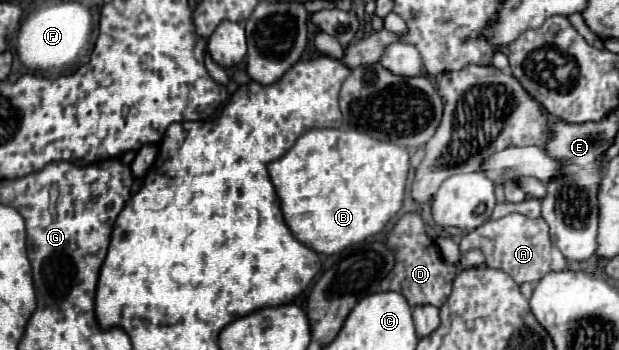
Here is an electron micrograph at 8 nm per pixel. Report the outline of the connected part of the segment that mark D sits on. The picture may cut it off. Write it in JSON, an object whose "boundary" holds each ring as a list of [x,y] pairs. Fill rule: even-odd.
{"boundary":[[[417,212],[403,214],[397,220],[397,224],[393,226],[393,230],[389,232],[387,246],[395,252],[397,262],[395,262],[395,268],[391,270],[391,274],[381,282],[381,290],[397,292],[397,286],[401,286],[399,290],[411,308],[415,308],[419,304],[433,304],[439,308],[447,300],[447,296],[451,294],[451,282],[457,274],[457,268],[447,264],[441,258],[439,248],[425,234],[425,224],[423,224],[421,216]]]}

